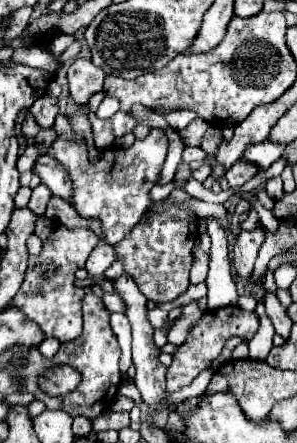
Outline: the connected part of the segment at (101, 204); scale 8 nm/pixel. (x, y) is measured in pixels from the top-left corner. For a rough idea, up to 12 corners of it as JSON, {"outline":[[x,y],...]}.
{"outline":[[167,136],[95,160],[87,142],[47,150],[69,172],[73,208],[115,246],[153,204]]}

